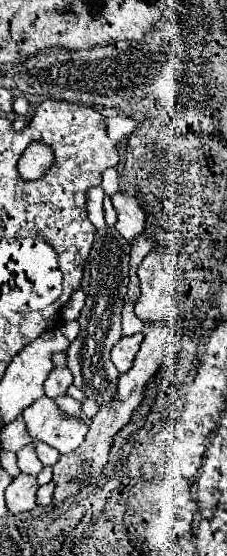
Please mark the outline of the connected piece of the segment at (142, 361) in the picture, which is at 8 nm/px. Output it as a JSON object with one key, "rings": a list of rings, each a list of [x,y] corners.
{"rings":[[[146,327],[144,329],[144,341],[142,341],[142,347],[134,359],[134,365],[128,373],[120,375],[118,379],[118,389],[116,389],[116,397],[112,397],[112,401],[108,401],[108,405],[102,405],[100,411],[94,415],[92,419],[92,425],[86,433],[86,439],[84,443],[68,453],[68,455],[60,455],[60,459],[56,461],[54,465],[54,477],[52,481],[56,483],[56,489],[54,489],[54,501],[64,501],[66,497],[70,497],[72,493],[76,493],[80,487],[84,485],[92,485],[100,479],[102,475],[102,467],[106,465],[108,461],[108,449],[110,449],[110,443],[112,443],[112,435],[130,421],[132,417],[132,411],[138,407],[140,399],[142,399],[142,391],[144,391],[144,385],[150,381],[150,377],[156,373],[156,369],[160,367],[160,359],[162,359],[162,347],[156,347],[156,329],[162,329],[162,327]]]}

